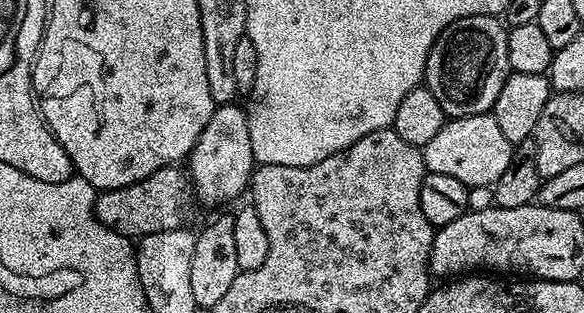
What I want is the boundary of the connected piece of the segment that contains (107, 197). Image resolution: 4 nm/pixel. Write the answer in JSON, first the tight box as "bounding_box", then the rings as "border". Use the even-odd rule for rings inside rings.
{"bounding_box":[96,165,194,240],"border":[[[179,165],[158,168],[146,180],[138,180],[129,186],[102,190],[96,196],[96,218],[102,224],[118,232],[123,238],[139,240],[151,233],[166,232],[185,225],[192,214],[194,191],[192,183]]]}

